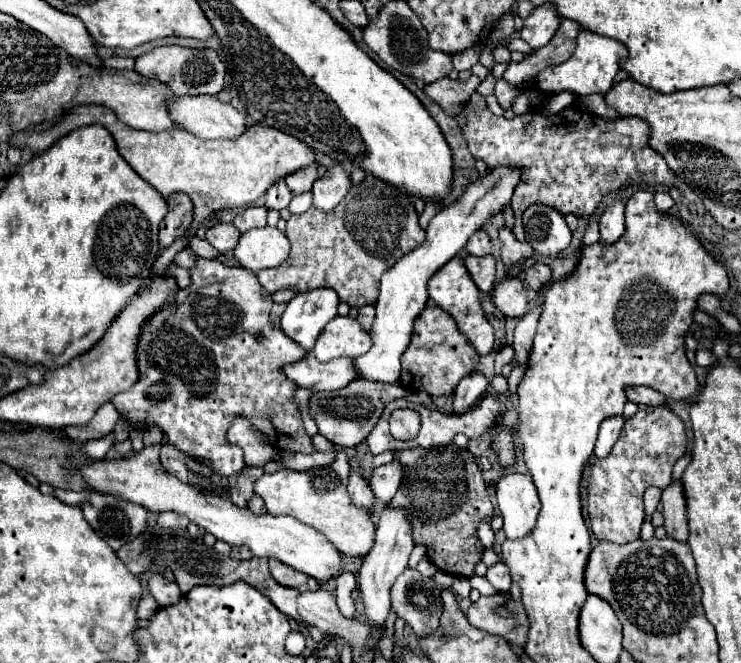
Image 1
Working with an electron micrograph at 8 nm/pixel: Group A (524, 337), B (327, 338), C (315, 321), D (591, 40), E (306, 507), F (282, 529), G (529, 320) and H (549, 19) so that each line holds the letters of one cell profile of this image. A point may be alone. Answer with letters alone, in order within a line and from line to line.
A G
B
C
D
E
F
H

